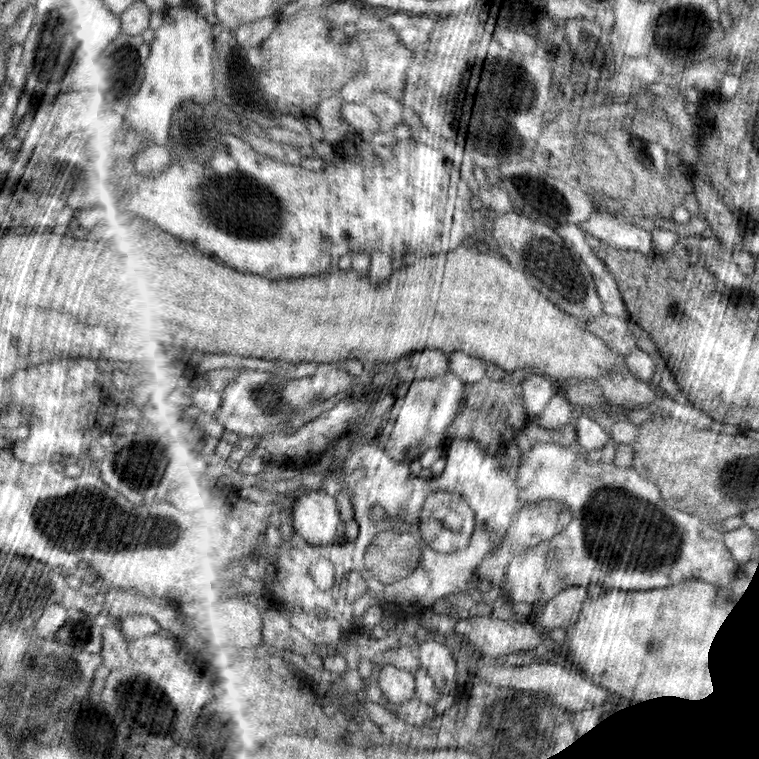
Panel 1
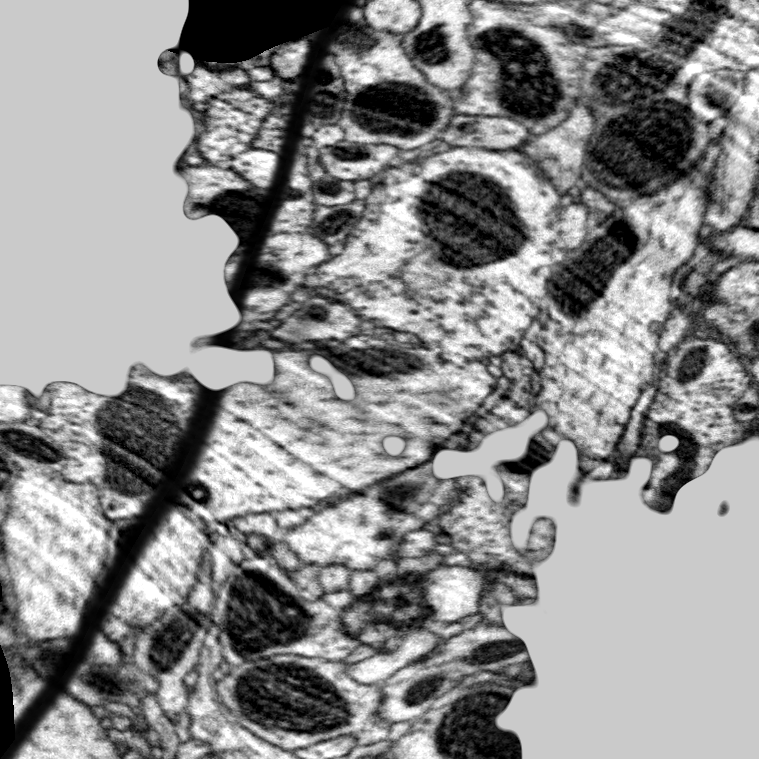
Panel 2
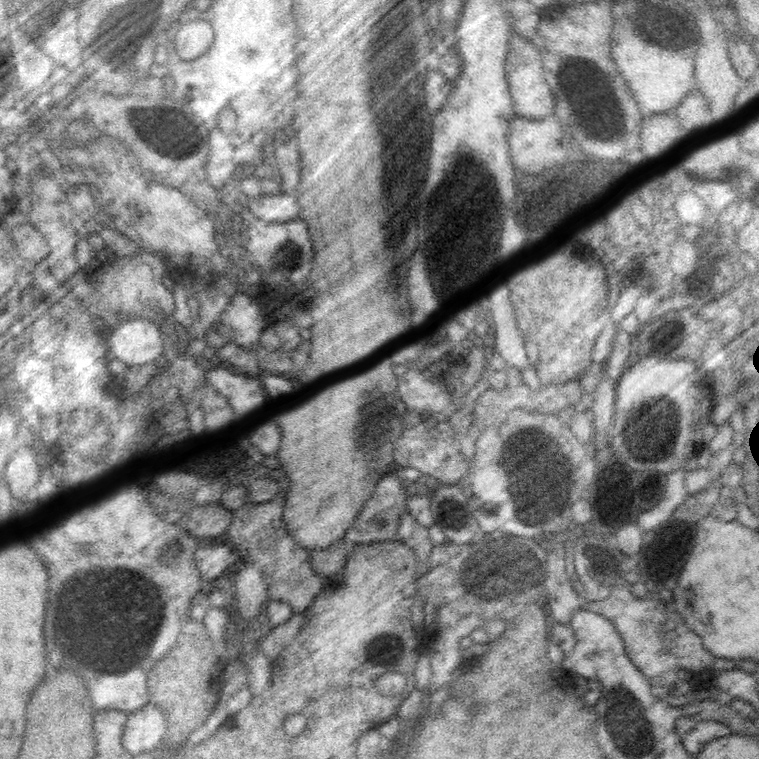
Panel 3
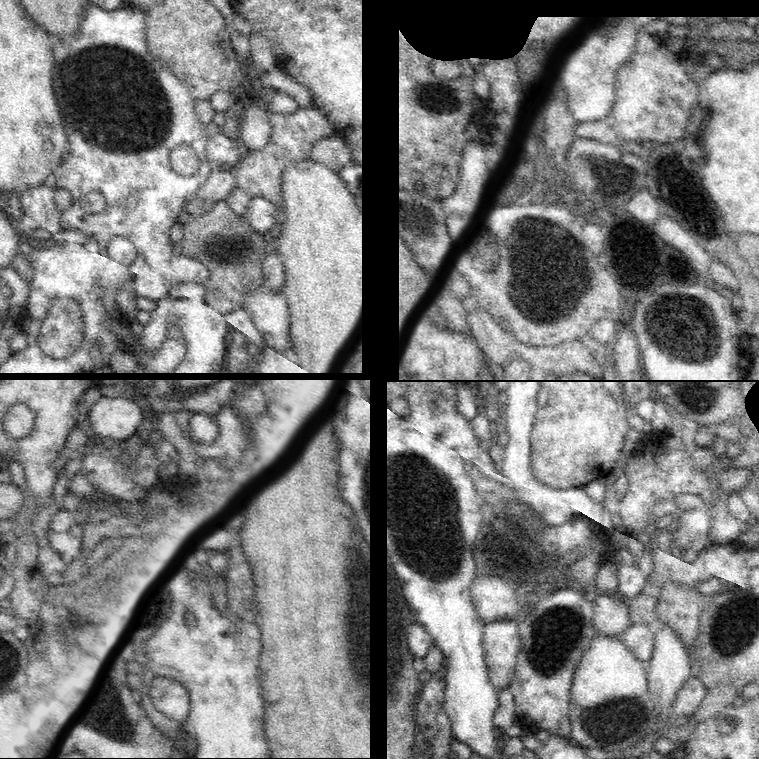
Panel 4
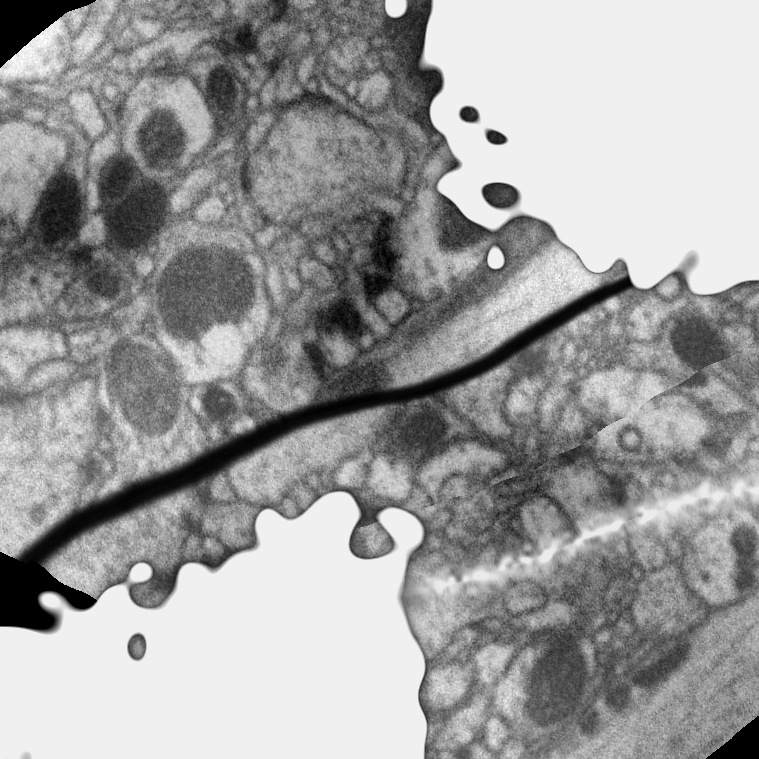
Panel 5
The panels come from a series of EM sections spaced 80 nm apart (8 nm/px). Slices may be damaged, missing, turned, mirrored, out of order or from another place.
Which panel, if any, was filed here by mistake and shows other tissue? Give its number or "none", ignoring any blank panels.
2

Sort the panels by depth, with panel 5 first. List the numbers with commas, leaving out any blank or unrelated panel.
5, 3, 4, 1

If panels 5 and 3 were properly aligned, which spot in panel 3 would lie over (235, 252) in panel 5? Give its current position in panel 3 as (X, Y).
(539, 431)

